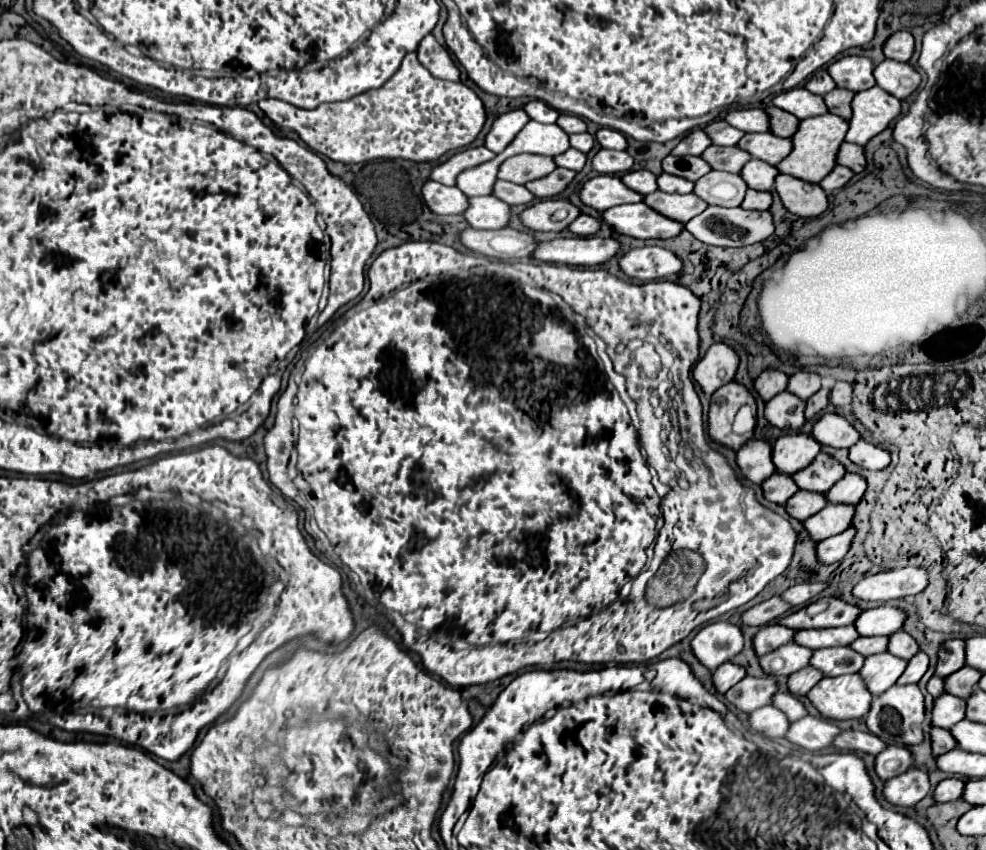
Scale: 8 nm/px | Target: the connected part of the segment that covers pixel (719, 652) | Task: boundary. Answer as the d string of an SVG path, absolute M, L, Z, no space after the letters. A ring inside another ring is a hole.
M714 622L702 628L692 640L694 656L710 670L728 662L744 648L744 634L738 624Z

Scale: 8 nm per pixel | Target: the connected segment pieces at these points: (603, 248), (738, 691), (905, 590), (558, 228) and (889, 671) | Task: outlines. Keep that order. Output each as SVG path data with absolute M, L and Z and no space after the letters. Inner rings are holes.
M558 238L540 242L534 252L536 260L568 266L598 266L620 254L620 242L616 238Z
M746 676L736 686L726 692L726 700L742 712L754 712L756 708L772 704L774 694L778 692L778 682L772 676Z
M908 566L908 568L866 576L854 586L852 594L862 600L888 602L902 596L918 594L926 586L928 586L928 570L918 566Z
M542 200L526 208L520 220L534 232L562 232L576 216L580 216L580 210L568 200Z
M882 652L868 656L858 674L864 678L870 694L878 696L892 684L896 684L896 680L902 676L904 670L906 670L906 660L896 658L890 652Z

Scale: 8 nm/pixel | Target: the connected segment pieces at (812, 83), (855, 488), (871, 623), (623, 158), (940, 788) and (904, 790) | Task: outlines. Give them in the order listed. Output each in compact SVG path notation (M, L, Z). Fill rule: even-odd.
M826 68L818 70L808 82L806 82L806 88L812 92L812 94L818 94L818 96L826 96L830 90L836 88L836 82L832 80L832 76L828 74Z
M848 472L836 482L836 486L832 490L828 490L828 502L832 502L832 504L838 504L838 502L852 504L852 502L858 502L860 496L864 496L864 492L866 492L864 476Z
M878 606L864 610L854 622L860 636L892 636L902 630L906 622L906 612L894 606Z
M600 150L592 158L592 166L598 174L624 174L632 170L634 158L628 152L618 150Z
M946 778L934 788L934 800L936 802L952 802L958 800L964 792L964 782L960 778Z
M912 768L888 780L884 786L884 798L894 806L914 806L930 792L932 792L932 786L928 782L928 774L918 768Z

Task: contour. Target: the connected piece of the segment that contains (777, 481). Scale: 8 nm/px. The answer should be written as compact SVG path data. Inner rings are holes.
M774 472L768 480L764 480L762 490L764 490L764 496L766 496L770 502L786 504L786 500L788 500L798 488L796 488L796 482L792 480L792 476L780 476L780 474Z

